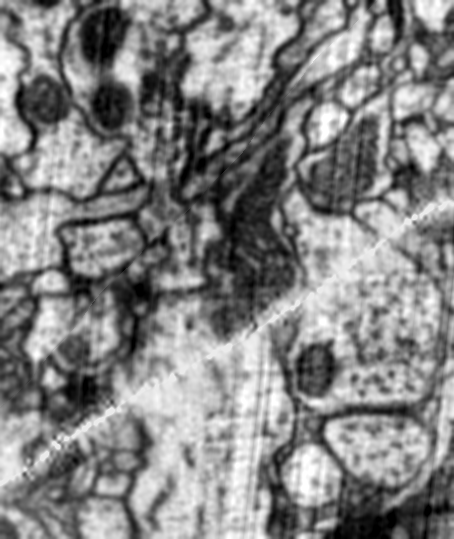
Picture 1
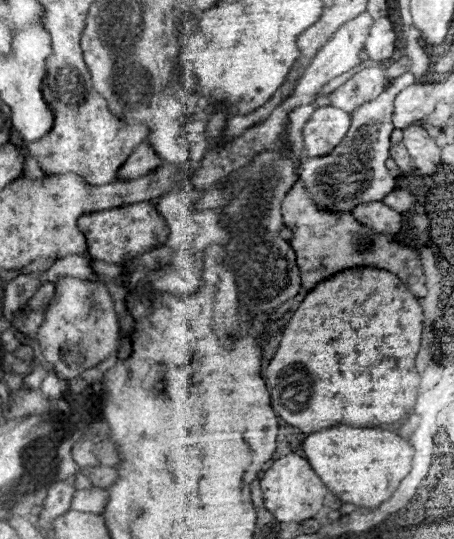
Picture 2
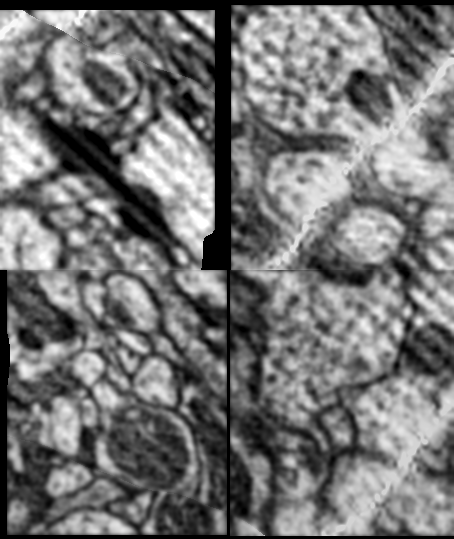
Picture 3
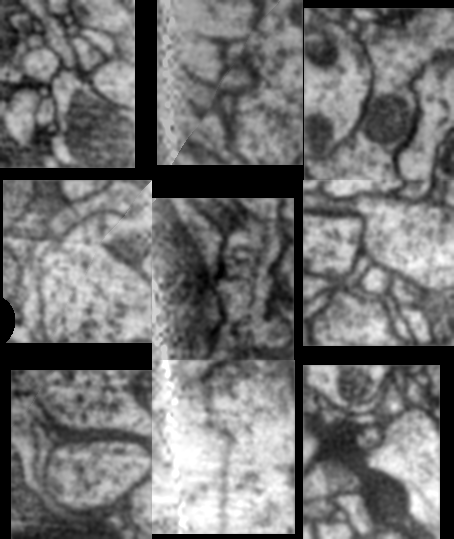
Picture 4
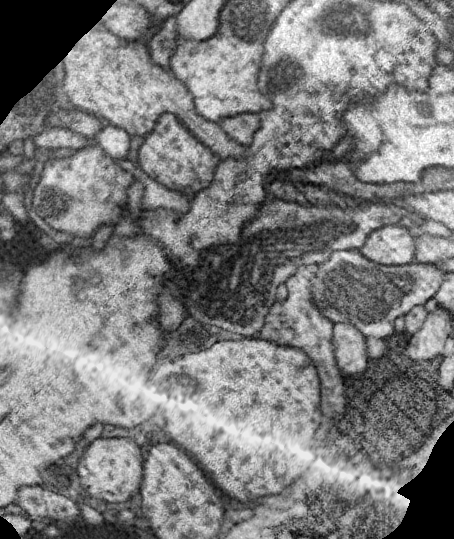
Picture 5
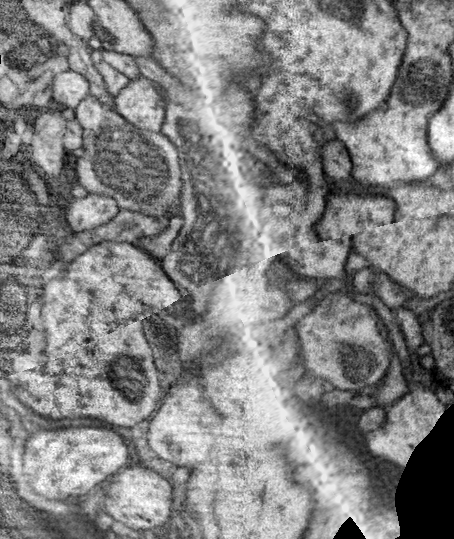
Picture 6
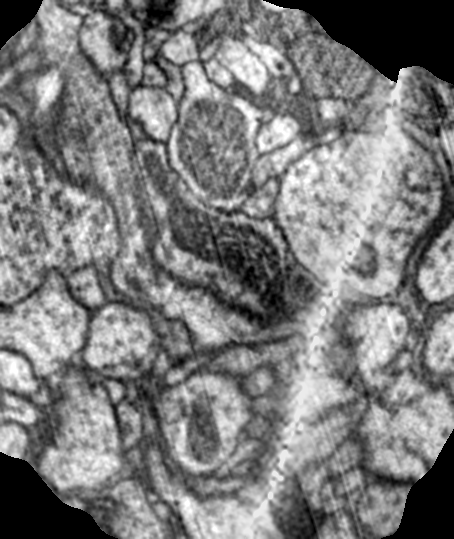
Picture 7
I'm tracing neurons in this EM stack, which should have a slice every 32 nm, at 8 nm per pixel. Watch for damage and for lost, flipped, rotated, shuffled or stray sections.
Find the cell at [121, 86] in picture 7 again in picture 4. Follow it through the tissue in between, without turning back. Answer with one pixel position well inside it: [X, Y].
[182, 247]

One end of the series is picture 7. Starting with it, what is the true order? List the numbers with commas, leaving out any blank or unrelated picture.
7, 3, 6, 4, 5, 1, 2

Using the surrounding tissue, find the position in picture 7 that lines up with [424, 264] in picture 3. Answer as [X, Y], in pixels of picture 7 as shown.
[449, 398]

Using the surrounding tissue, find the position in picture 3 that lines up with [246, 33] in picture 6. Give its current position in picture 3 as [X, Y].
[252, 298]

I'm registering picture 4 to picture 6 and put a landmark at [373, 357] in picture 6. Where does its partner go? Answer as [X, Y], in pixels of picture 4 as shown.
[368, 374]

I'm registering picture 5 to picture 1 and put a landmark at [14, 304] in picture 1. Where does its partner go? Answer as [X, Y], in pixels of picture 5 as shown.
[74, 129]

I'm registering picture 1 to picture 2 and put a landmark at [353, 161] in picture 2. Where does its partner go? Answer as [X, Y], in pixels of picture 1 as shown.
[353, 157]

